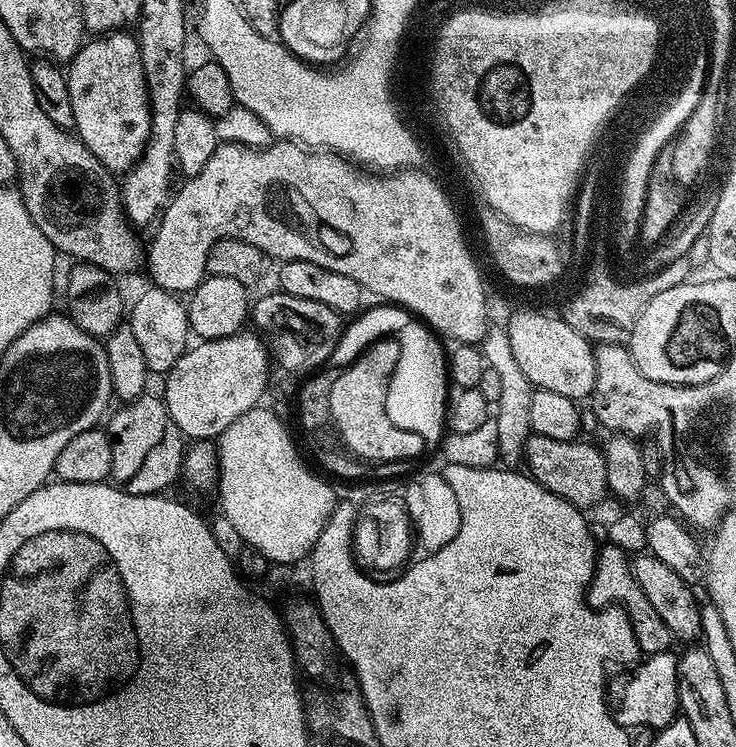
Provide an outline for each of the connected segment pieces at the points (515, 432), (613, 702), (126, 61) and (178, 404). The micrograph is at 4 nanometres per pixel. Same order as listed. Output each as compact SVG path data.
M493 327L489 331L482 341L482 351L485 365L498 370L502 381L502 394L494 404L494 419L498 422L498 460L501 465L516 466L523 461L524 443L532 432L530 398L534 389L526 374L518 370L518 362L514 362L514 350L510 350L510 338L503 327Z
M669 650L662 654L644 656L627 670L611 677L606 685L606 699L612 717L629 730L652 728L659 730L670 726L678 718L680 698L678 696L678 656Z
M117 30L97 35L81 44L66 64L75 135L113 174L129 172L140 161L150 132L148 87L142 70L140 41L130 33Z
M252 330L193 343L163 377L162 399L174 426L189 441L215 441L242 414L265 399L269 391L268 360L270 364L269 345Z

